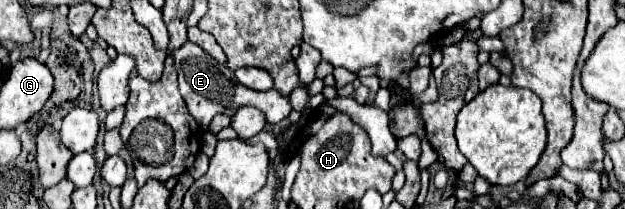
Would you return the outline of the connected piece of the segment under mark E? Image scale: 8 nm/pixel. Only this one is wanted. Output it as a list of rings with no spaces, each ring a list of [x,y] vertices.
[[[185,42],[181,48],[173,50],[171,56],[173,56],[177,72],[179,72],[180,93],[187,102],[191,116],[197,120],[197,124],[201,124],[203,130],[209,130],[209,122],[215,114],[223,112],[223,114],[231,116],[239,106],[259,108],[265,114],[269,124],[277,124],[279,120],[287,118],[287,114],[291,112],[289,100],[285,96],[281,96],[275,88],[267,90],[267,92],[257,92],[257,90],[241,86],[239,82],[233,82],[233,72],[225,64],[219,64],[201,46],[197,46],[193,42]]]

